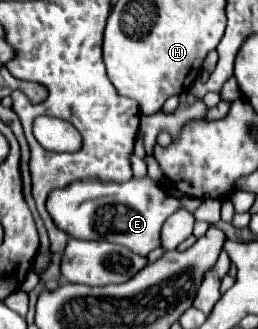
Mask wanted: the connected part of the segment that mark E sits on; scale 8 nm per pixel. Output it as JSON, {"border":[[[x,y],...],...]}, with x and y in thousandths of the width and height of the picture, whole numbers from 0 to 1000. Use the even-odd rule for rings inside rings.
{"border":[[[554,538],[554,544],[508,544],[492,556],[461,556],[461,562],[399,562],[384,550],[306,550],[306,562],[275,562],[275,574],[205,574],[182,599],[178,632],[198,647],[213,684],[252,708],[267,708],[283,726],[430,733],[430,739],[484,745],[539,775],[570,775],[578,763],[624,745],[624,690],[655,653],[671,653],[694,629],[748,647],[779,617],[783,605],[721,593],[698,605],[671,599],[632,568],[609,568],[609,556],[593,556],[578,538]]]}

